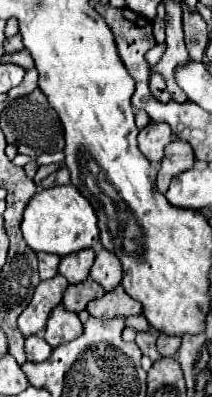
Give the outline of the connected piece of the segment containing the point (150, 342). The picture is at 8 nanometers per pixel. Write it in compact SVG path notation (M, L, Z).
M150 329L148 333L138 333L136 335L136 345L140 347L140 351L144 355L148 355L152 361L158 361L160 355L156 351L156 339L158 339L158 331L156 329Z

